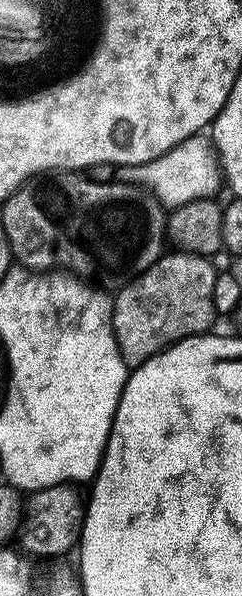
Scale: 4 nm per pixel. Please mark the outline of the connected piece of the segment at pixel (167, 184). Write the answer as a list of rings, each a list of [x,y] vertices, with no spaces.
[[[196,135],[185,139],[165,155],[147,165],[130,166],[130,180],[143,187],[150,187],[164,206],[178,207],[199,198],[215,195],[221,185],[221,166],[212,142],[206,136]]]

